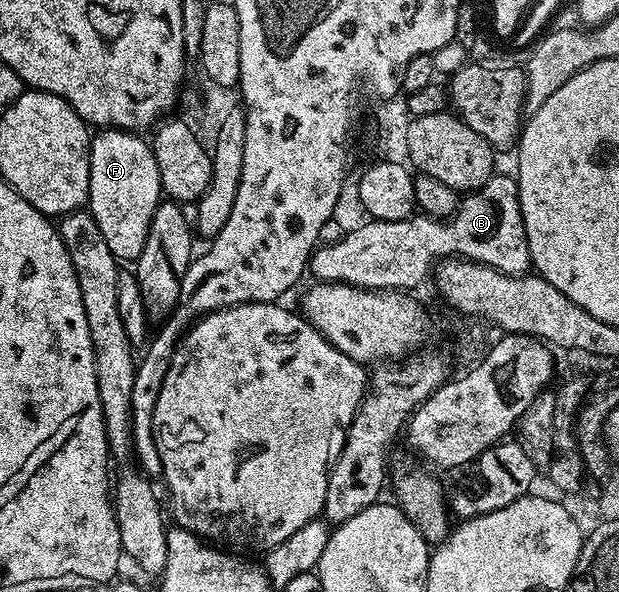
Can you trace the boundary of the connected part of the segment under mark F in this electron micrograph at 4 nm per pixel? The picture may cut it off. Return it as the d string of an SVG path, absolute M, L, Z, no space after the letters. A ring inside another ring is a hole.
M102 128L90 140L90 215L100 224L104 241L119 263L133 263L144 252L152 212L163 201L160 168L156 168L153 145L141 133Z

